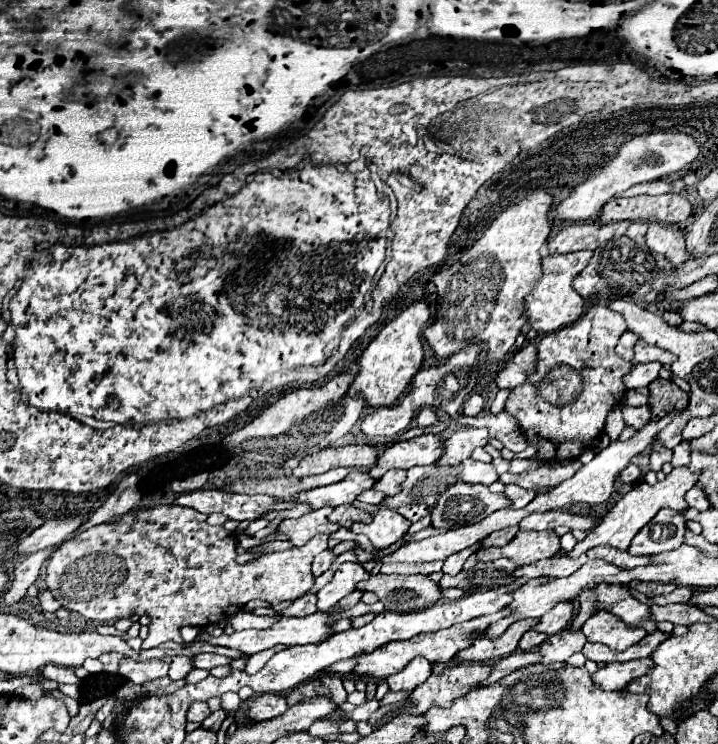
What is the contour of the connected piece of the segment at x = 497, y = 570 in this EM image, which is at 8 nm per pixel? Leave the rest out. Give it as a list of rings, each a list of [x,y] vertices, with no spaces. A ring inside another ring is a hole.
[[[499,559],[493,563],[477,563],[469,571],[459,571],[455,577],[443,575],[439,585],[443,589],[447,587],[457,587],[465,593],[475,593],[475,591],[487,591],[501,587],[511,581],[511,573],[515,571],[515,563],[509,563],[507,559]]]

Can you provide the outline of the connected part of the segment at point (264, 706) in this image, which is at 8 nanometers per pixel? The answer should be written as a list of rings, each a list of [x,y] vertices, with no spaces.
[[[255,695],[249,699],[245,719],[247,721],[267,721],[273,717],[279,717],[287,711],[285,695]]]

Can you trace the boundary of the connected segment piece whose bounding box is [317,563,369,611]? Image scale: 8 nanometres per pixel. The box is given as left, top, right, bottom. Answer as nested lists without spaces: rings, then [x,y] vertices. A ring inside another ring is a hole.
[[[343,563],[337,567],[333,579],[317,593],[319,611],[331,611],[345,595],[355,591],[355,585],[363,579],[369,579],[369,573],[361,563]]]

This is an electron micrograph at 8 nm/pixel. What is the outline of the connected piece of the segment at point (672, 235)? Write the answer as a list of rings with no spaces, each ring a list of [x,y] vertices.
[[[651,223],[647,231],[647,247],[663,253],[675,267],[691,259],[691,253],[685,247],[685,233],[675,225]]]

